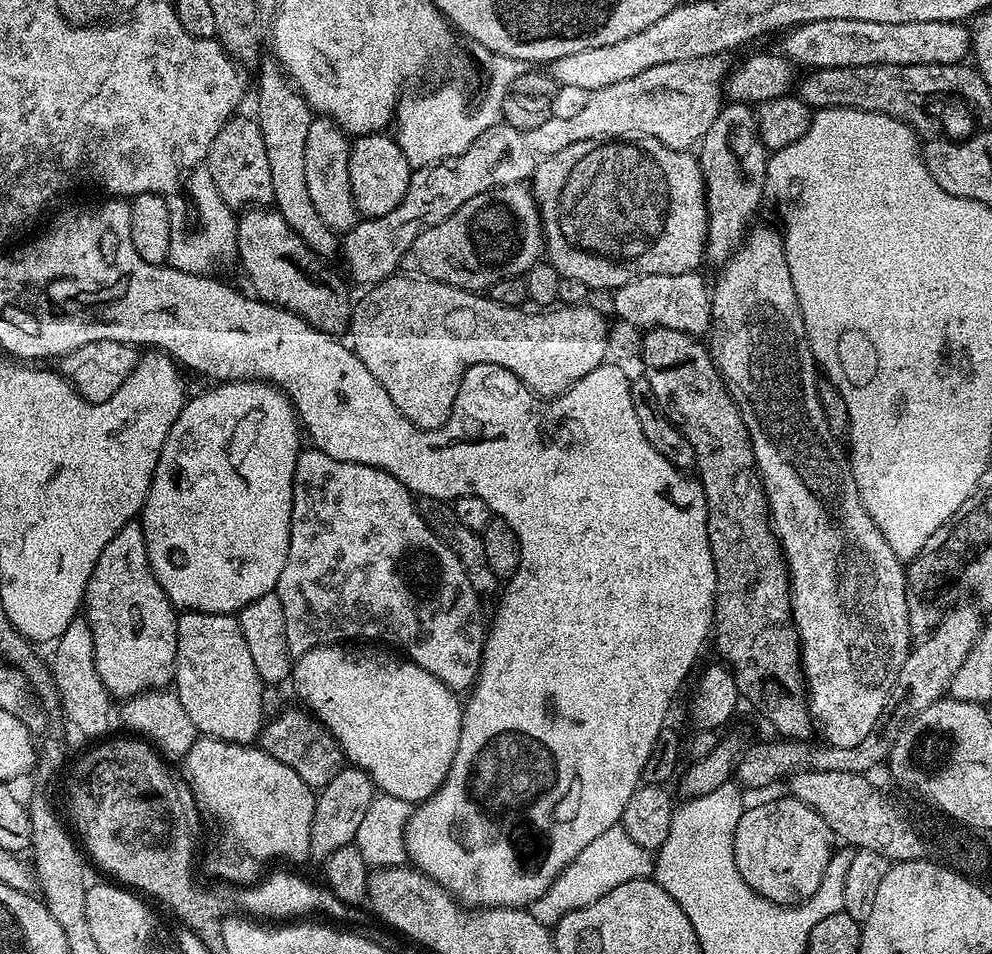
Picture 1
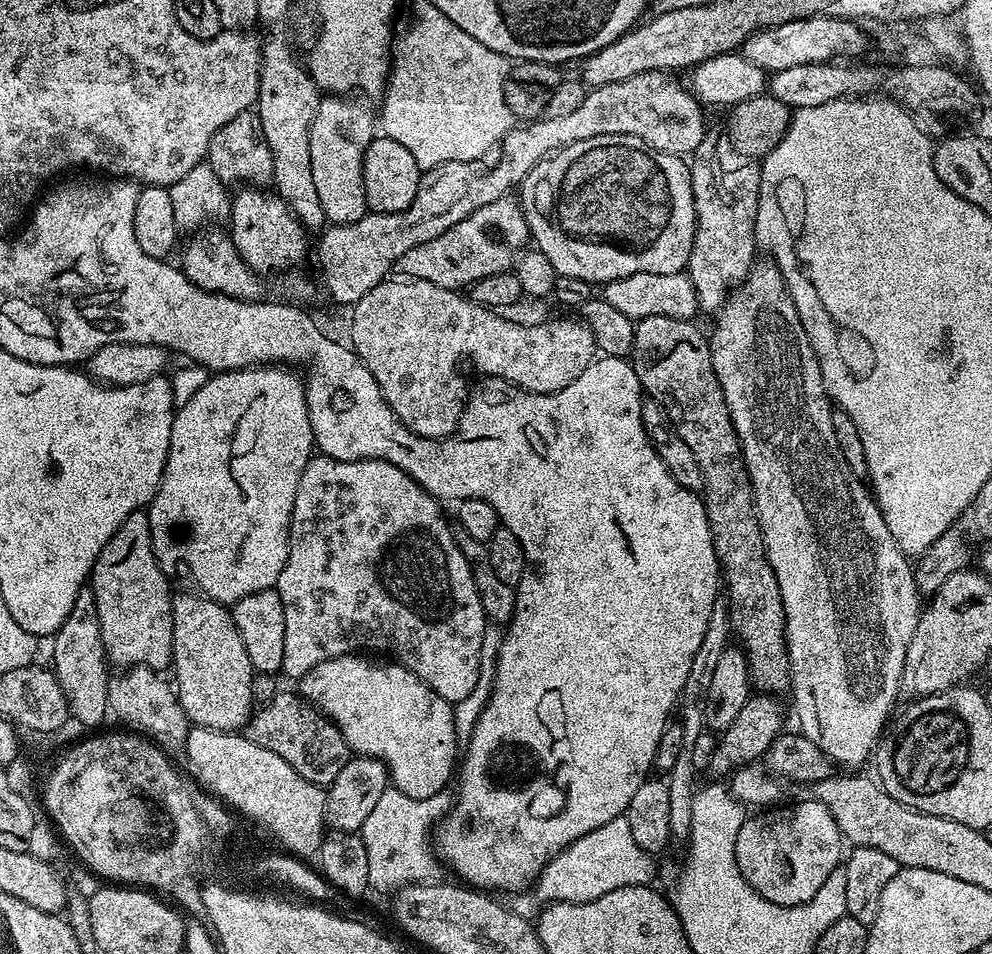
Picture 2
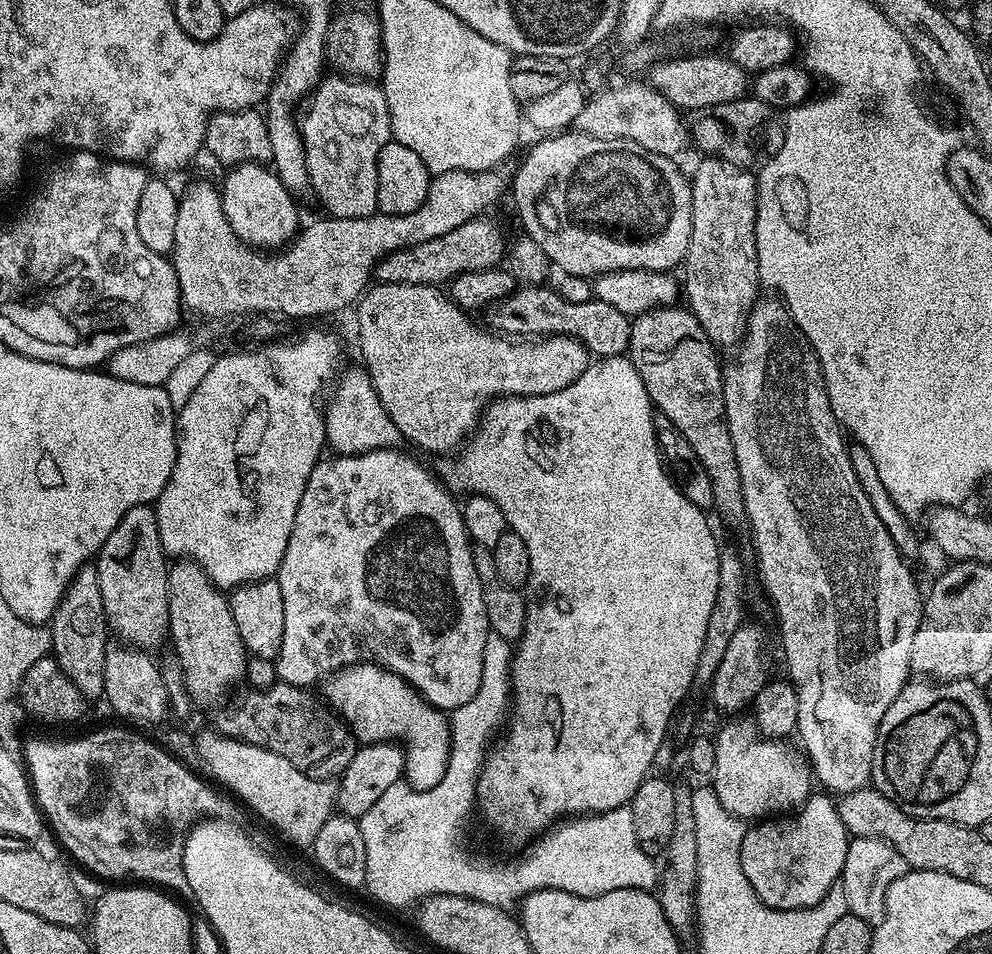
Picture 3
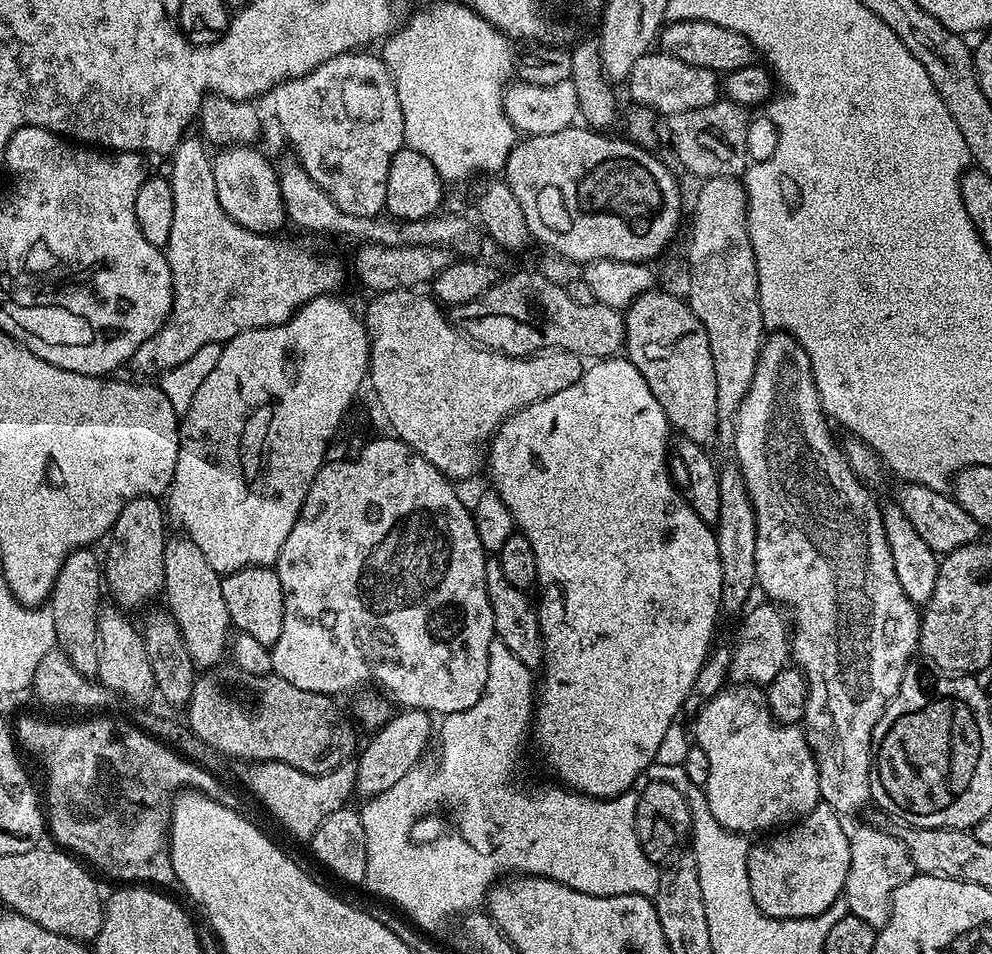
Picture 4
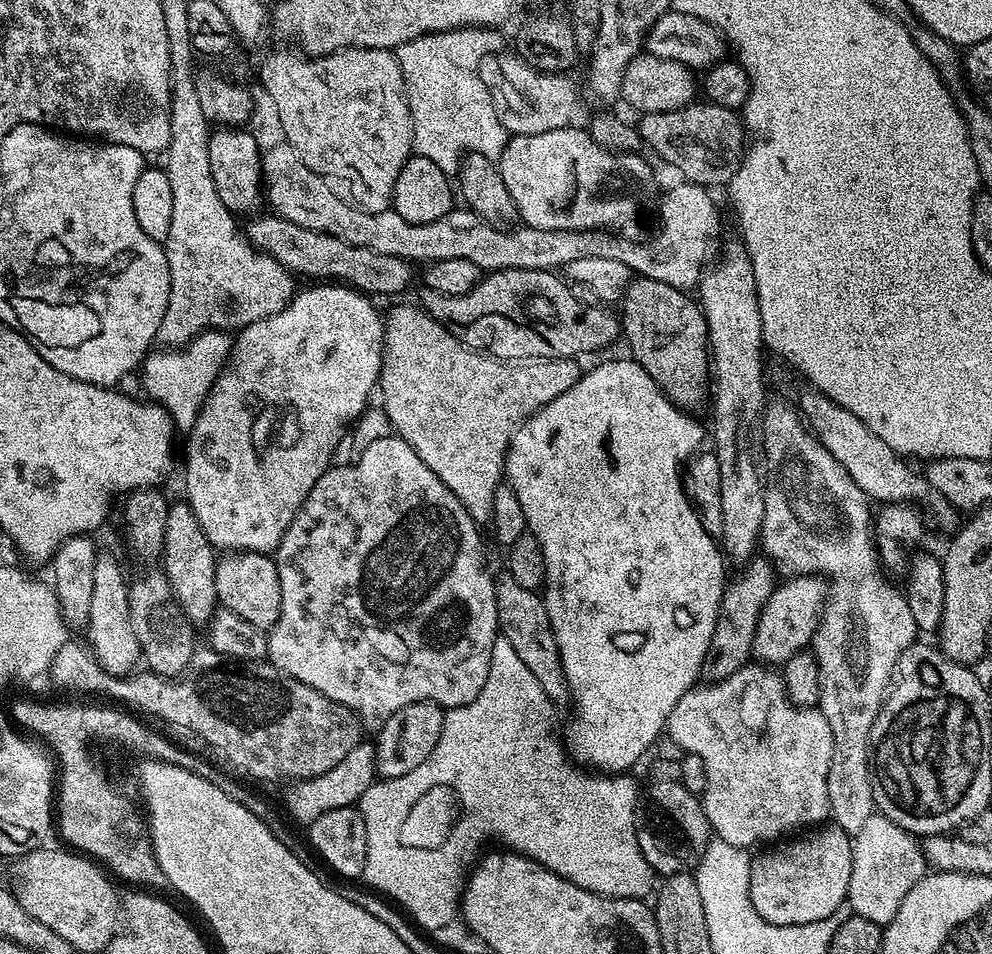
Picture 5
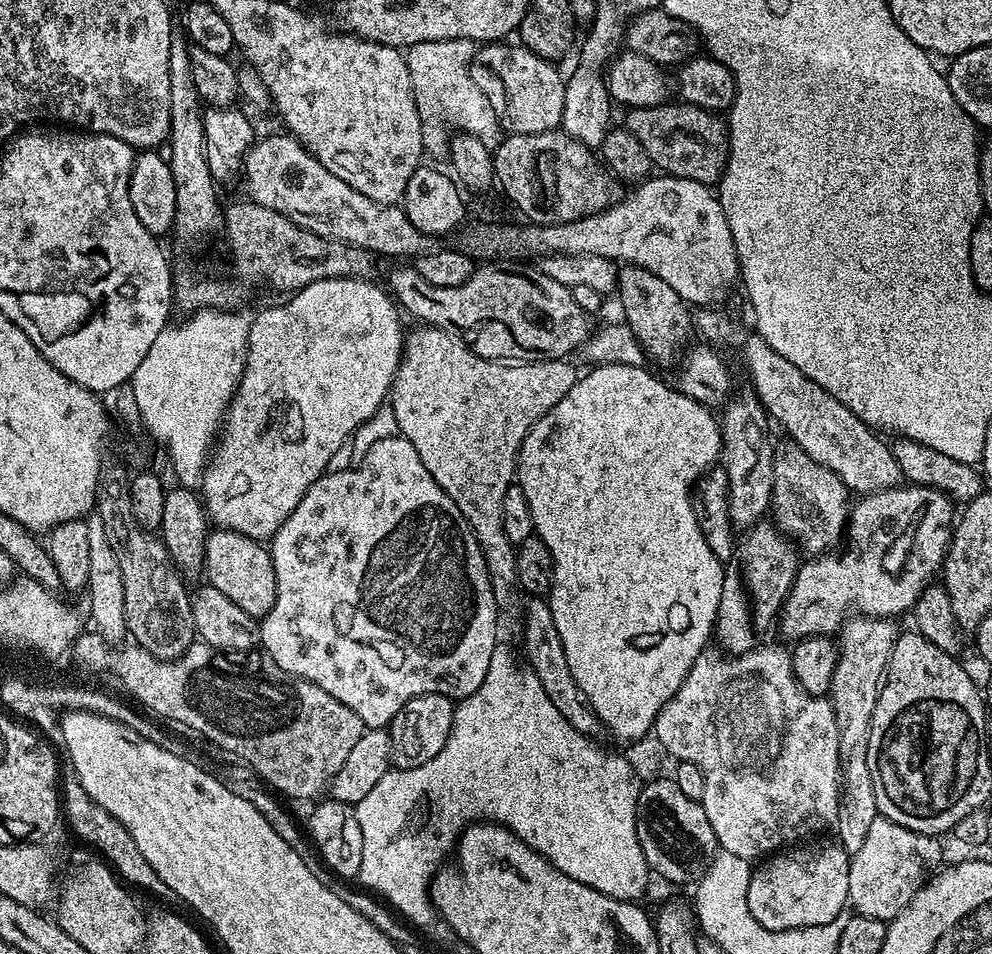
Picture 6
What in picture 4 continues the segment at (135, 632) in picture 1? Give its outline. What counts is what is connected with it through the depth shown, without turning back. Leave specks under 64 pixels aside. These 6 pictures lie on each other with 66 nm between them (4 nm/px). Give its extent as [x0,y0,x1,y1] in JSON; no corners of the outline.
[102,496,166,610]

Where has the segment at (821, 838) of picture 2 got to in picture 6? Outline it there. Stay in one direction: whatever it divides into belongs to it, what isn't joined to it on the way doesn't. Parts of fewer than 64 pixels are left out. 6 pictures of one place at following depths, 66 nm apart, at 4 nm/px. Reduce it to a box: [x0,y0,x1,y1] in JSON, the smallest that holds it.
[746,842,849,930]

